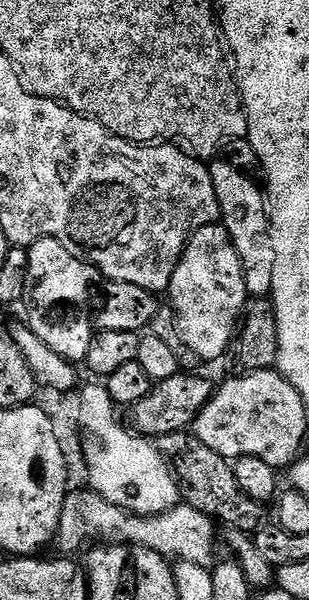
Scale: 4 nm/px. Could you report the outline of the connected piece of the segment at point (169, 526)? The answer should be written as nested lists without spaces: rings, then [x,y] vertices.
[[[84,488],[84,490],[72,489],[68,493],[65,504],[61,508],[59,529],[53,542],[56,547],[59,545],[58,553],[63,556],[78,555],[79,549],[82,551],[92,544],[126,544],[144,546],[168,560],[210,568],[217,561],[215,529],[217,526],[213,519],[186,504],[150,516],[129,514],[119,506],[106,502],[94,490]]]

